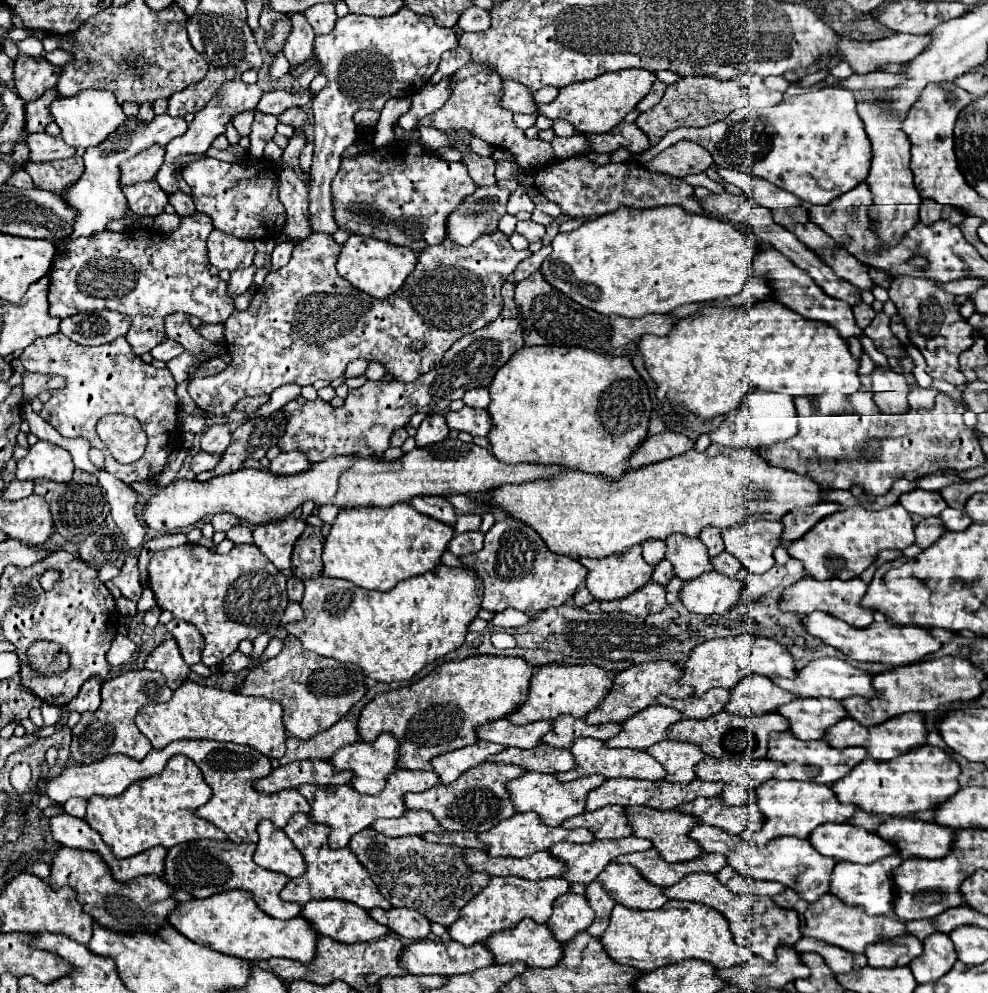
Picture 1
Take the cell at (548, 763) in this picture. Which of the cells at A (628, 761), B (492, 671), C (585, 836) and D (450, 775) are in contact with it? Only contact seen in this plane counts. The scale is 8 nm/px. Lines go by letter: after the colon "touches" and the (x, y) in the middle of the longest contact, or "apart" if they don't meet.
A: touches (571, 767)
B: apart
C: apart
D: touches (494, 754)

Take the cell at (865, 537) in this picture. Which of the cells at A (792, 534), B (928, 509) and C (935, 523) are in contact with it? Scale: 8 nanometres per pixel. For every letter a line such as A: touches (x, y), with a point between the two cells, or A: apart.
A: touches (812, 528)
B: touches (905, 509)
C: touches (914, 532)

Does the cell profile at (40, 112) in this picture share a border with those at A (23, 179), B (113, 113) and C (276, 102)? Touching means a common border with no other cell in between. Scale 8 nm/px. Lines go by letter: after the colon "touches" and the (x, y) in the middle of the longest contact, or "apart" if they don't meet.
A: apart
B: touches (50, 108)
C: apart

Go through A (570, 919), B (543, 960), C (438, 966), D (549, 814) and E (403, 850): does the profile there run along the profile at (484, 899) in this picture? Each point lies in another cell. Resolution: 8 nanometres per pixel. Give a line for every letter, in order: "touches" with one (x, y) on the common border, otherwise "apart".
A: touches (552, 905)
B: touches (515, 926)
C: touches (464, 944)
D: apart
E: touches (469, 900)

